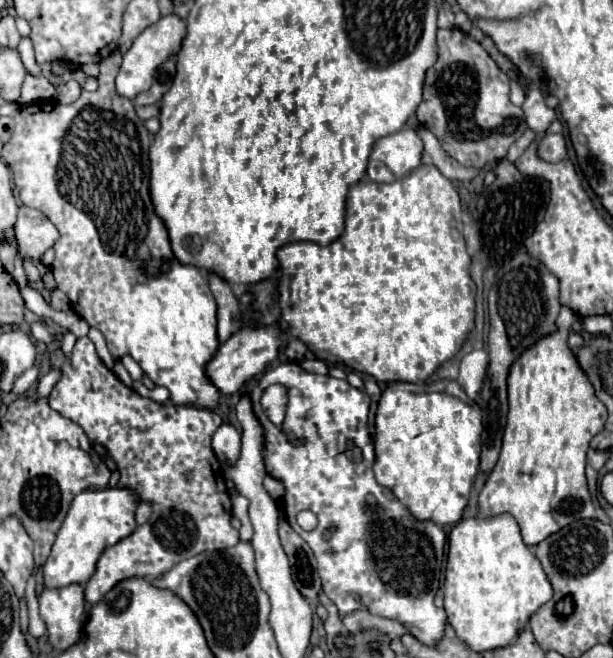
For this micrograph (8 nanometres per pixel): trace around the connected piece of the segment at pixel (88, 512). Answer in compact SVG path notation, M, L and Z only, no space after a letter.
M98 489L98 491L82 491L72 501L72 507L58 531L56 543L52 545L50 557L46 559L44 587L60 589L72 583L86 585L88 579L96 571L96 563L104 549L116 545L120 539L128 537L136 529L134 511L138 505L138 497L130 489Z

